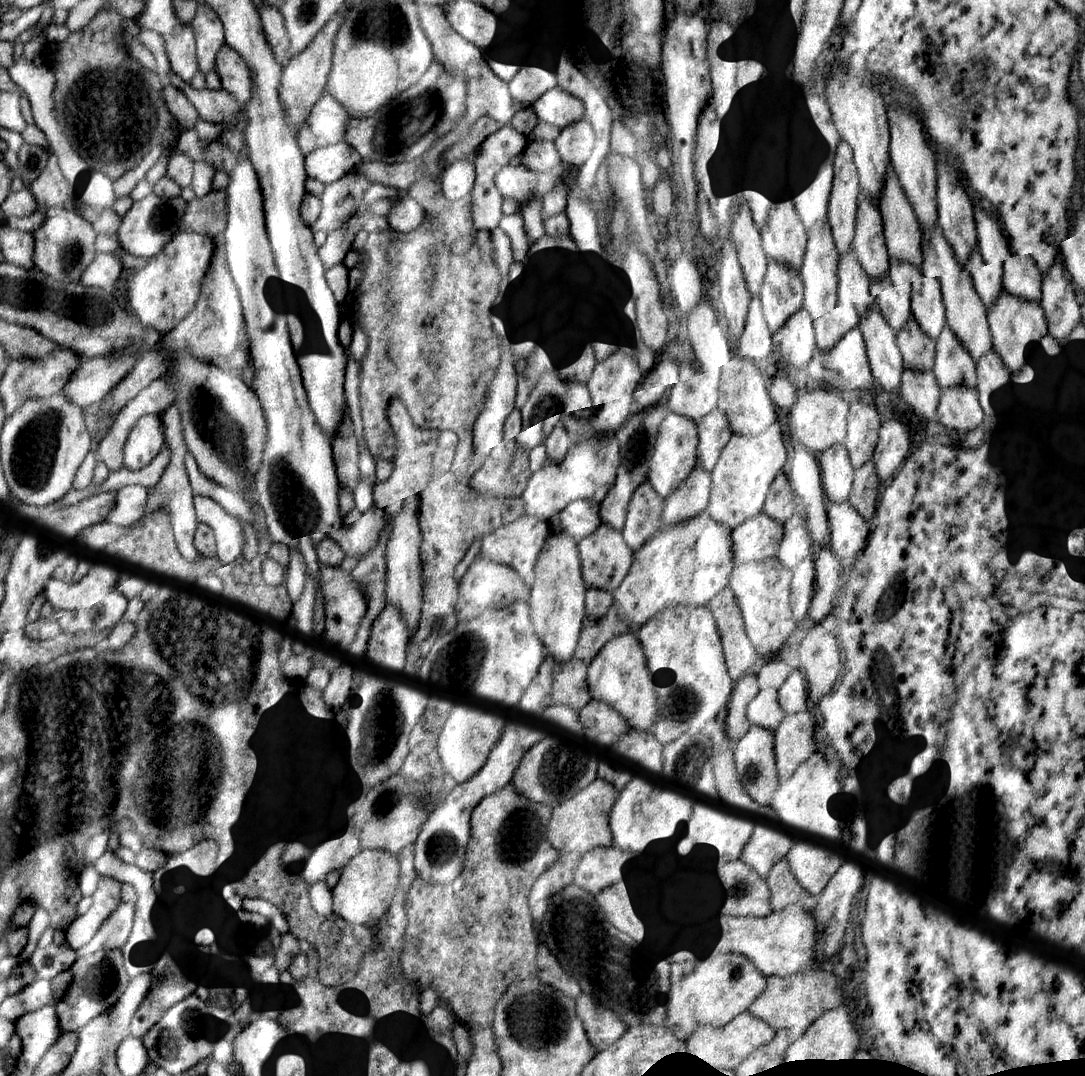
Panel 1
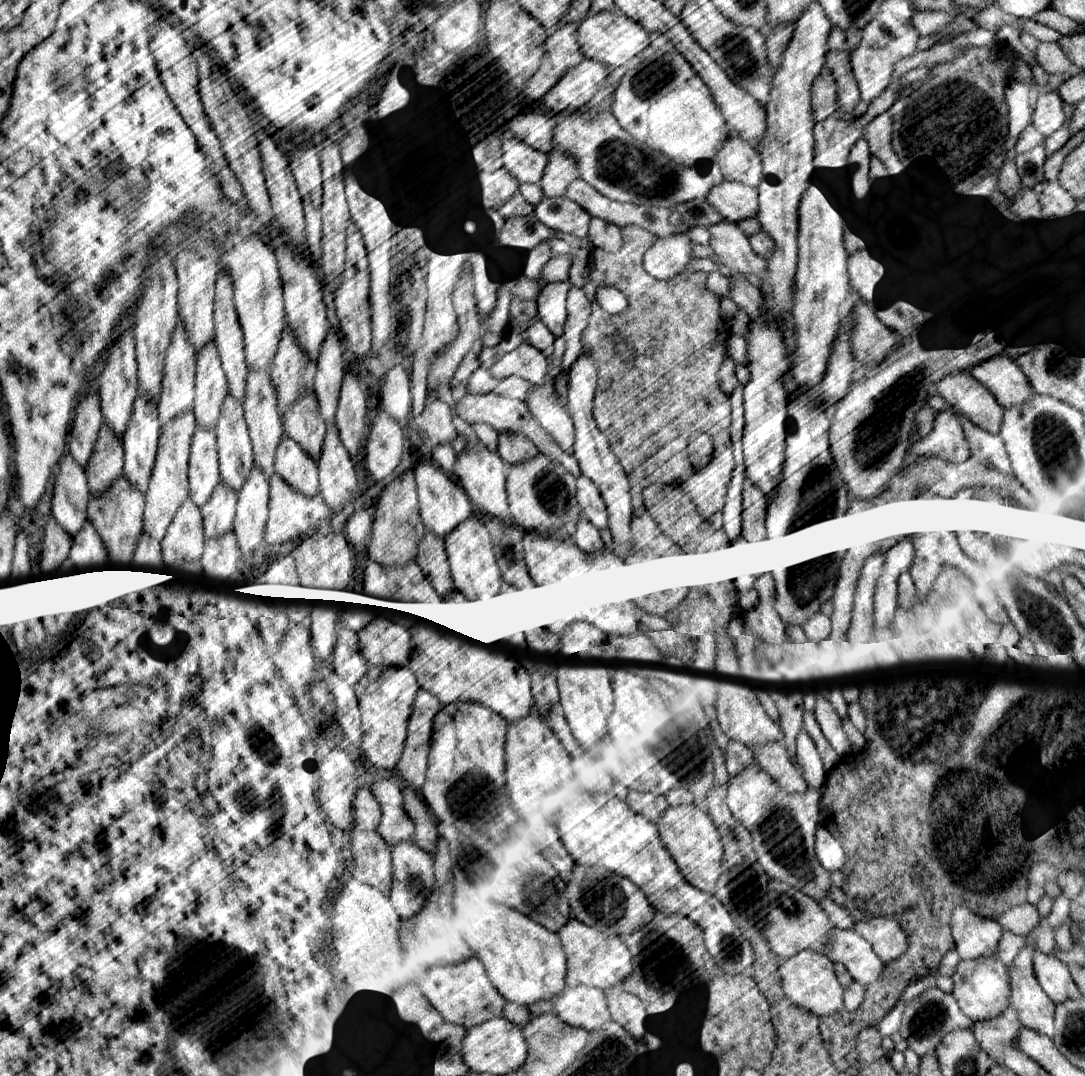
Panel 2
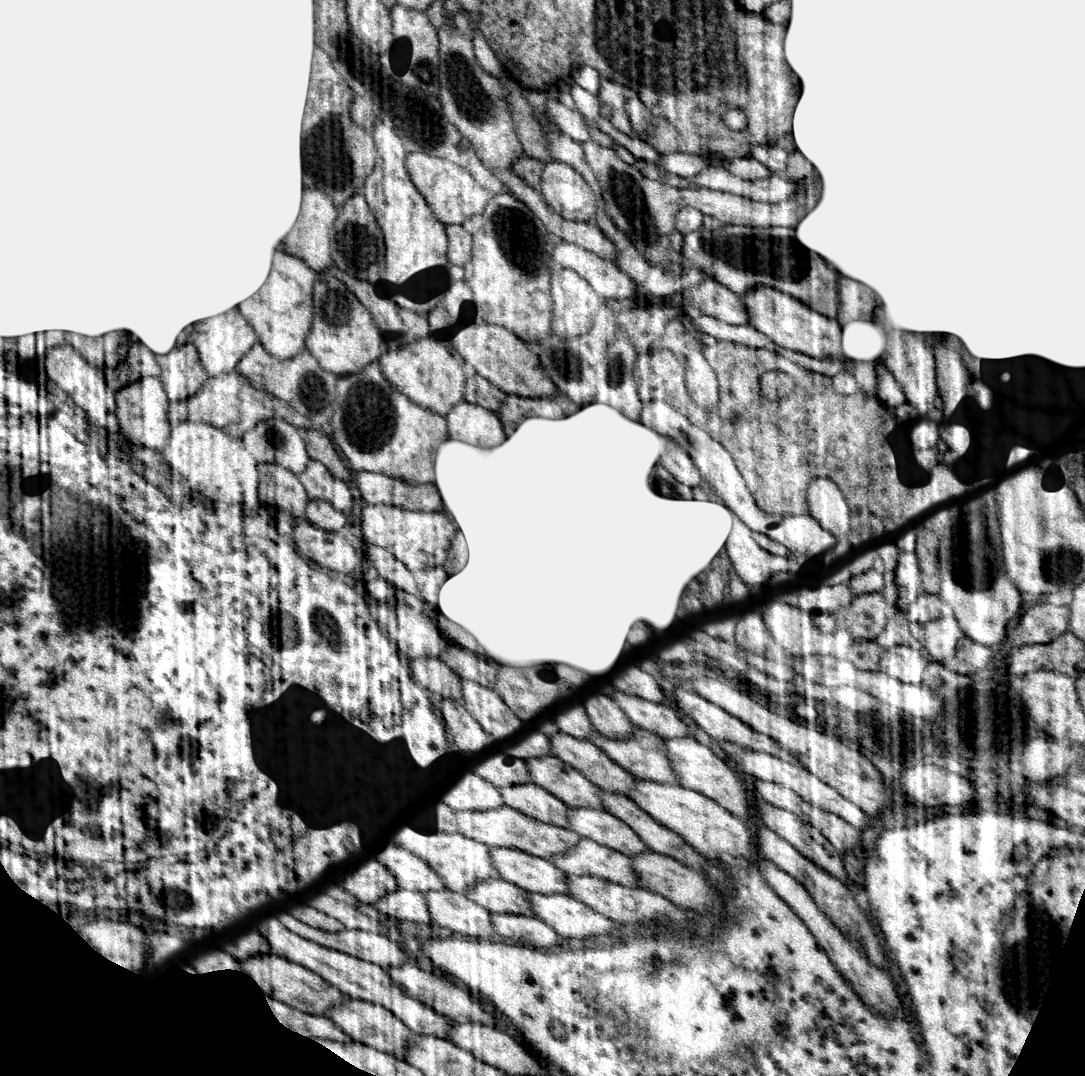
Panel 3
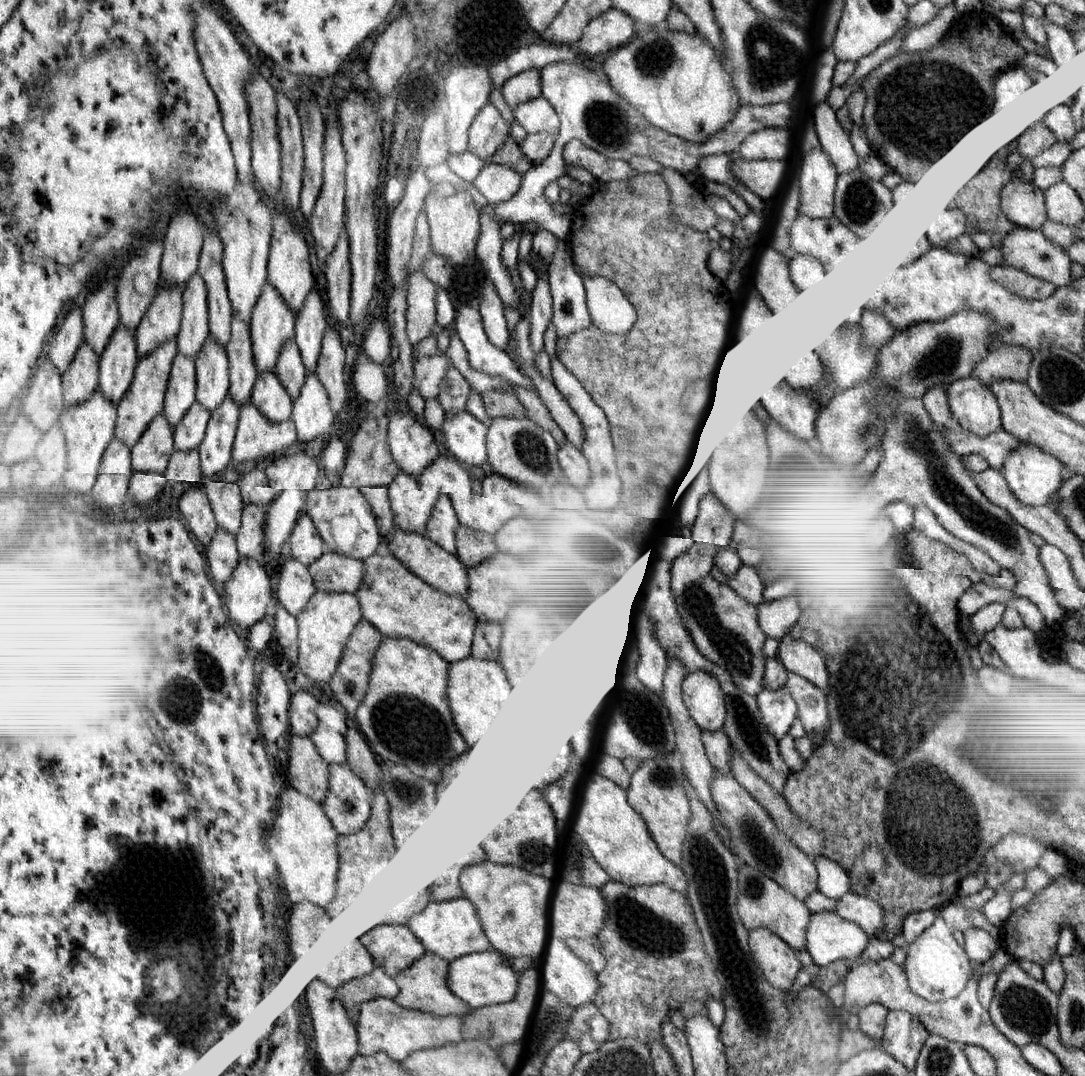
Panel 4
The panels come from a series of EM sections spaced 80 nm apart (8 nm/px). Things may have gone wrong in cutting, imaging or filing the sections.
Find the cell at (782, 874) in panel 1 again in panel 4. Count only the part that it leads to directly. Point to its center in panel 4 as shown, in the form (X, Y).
(376, 985)

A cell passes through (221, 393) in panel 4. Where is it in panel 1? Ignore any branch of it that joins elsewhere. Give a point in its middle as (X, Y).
(893, 300)

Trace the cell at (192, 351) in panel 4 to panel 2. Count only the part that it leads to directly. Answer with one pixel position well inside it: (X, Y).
(210, 390)

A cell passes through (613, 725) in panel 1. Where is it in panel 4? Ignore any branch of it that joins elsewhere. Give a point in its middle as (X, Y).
(561, 796)

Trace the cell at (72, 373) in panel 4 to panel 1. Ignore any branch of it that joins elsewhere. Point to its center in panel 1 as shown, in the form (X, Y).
(1022, 279)

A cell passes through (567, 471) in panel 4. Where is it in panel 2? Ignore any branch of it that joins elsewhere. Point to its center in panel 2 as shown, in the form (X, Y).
(589, 500)

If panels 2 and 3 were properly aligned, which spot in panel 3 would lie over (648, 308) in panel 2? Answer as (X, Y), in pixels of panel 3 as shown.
(873, 493)

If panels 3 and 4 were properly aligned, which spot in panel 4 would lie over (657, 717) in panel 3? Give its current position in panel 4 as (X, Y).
(314, 311)

